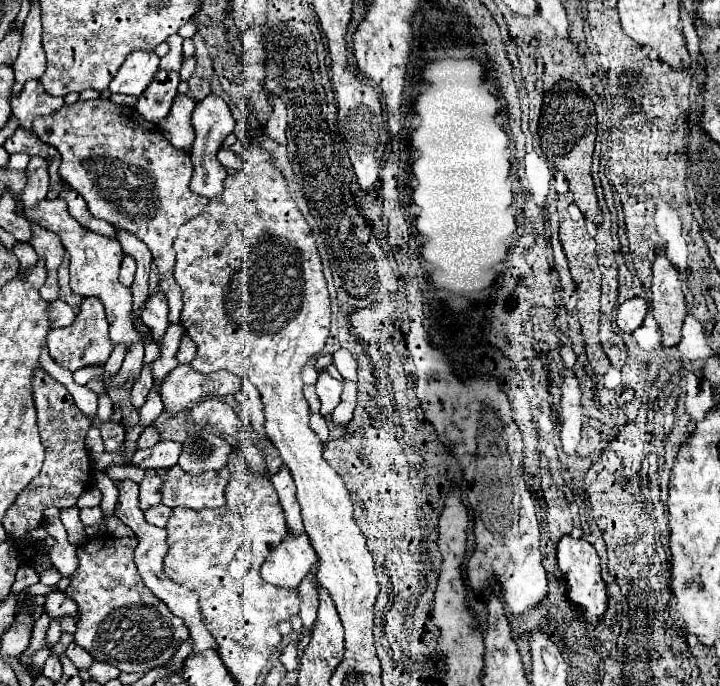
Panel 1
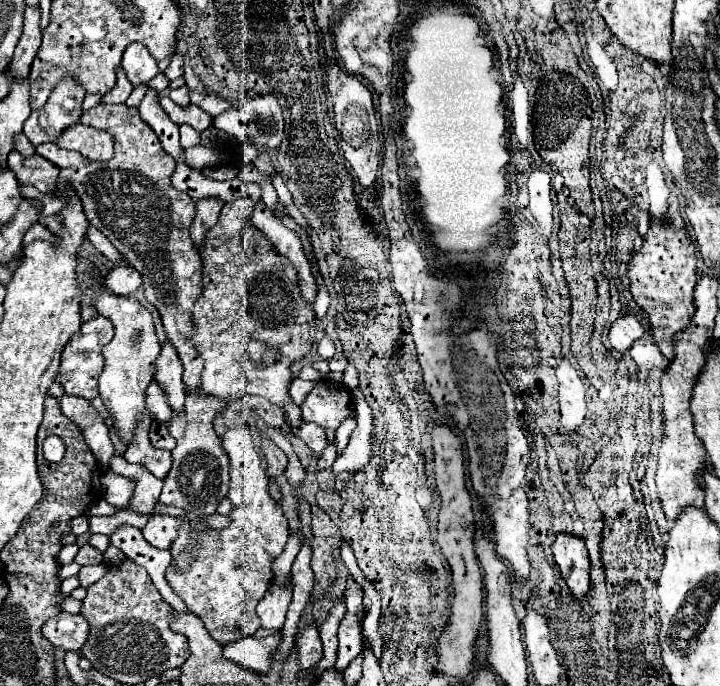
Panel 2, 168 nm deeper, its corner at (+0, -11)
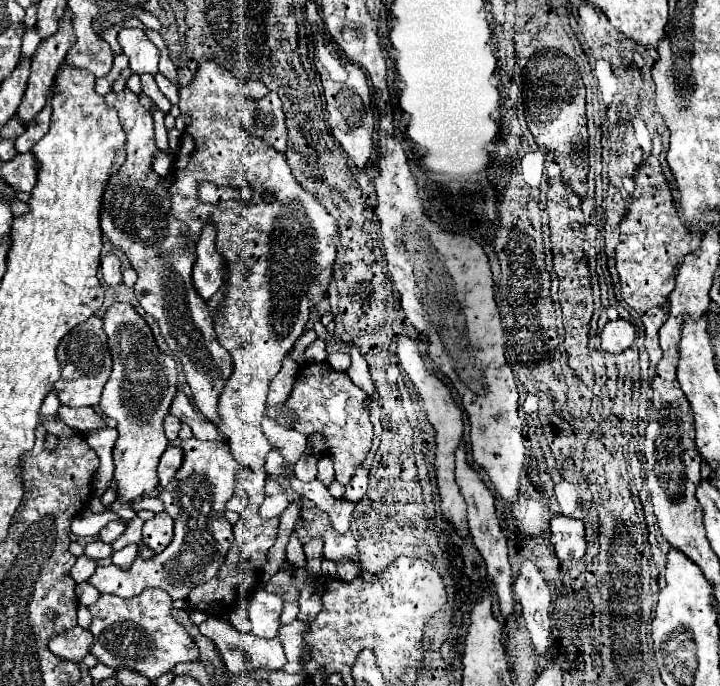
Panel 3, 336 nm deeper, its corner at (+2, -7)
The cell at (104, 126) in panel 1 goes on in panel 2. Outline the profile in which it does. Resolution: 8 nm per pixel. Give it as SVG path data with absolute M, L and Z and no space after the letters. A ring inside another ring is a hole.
M99 103L85 111L79 123L107 131L115 137L115 157L97 163L77 151L65 151L57 143L41 143L35 151L61 169L57 187L63 193L71 189L79 195L89 223L95 225L131 267L141 273L145 299L159 311L167 339L175 345L185 367L183 383L189 389L199 389L203 359L191 345L191 307L201 295L201 257L189 233L195 217L195 201L187 193L171 187L175 159L163 151L157 135L141 121L137 109L127 109L125 104Z

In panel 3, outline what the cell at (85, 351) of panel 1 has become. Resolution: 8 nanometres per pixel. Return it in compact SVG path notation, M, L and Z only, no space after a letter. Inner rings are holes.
M89 317L85 323L71 329L57 347L57 361L61 365L61 377L55 383L57 397L61 405L67 407L95 407L101 401L103 385L107 383L113 367L111 351L107 345L107 335L103 331L101 317Z

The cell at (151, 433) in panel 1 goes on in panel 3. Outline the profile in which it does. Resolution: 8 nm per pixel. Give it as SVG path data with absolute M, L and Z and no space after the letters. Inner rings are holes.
M167 415L165 417L165 437L169 439L169 443L173 443L177 439L179 429L181 429L181 421L175 415Z

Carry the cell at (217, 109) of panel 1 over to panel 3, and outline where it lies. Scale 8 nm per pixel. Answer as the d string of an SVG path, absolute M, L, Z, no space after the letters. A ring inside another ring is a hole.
M205 225L197 241L197 259L193 267L193 287L203 301L209 301L223 285L225 261L215 249L215 229Z

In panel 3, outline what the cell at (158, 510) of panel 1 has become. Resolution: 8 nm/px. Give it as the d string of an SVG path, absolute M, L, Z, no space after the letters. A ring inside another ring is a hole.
M163 511L143 525L143 543L155 553L161 553L173 539L173 519Z

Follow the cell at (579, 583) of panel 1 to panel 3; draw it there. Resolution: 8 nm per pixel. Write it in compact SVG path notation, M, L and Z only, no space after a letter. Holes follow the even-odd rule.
M555 515L551 519L551 543L561 561L579 561L585 555L583 521L575 517Z

